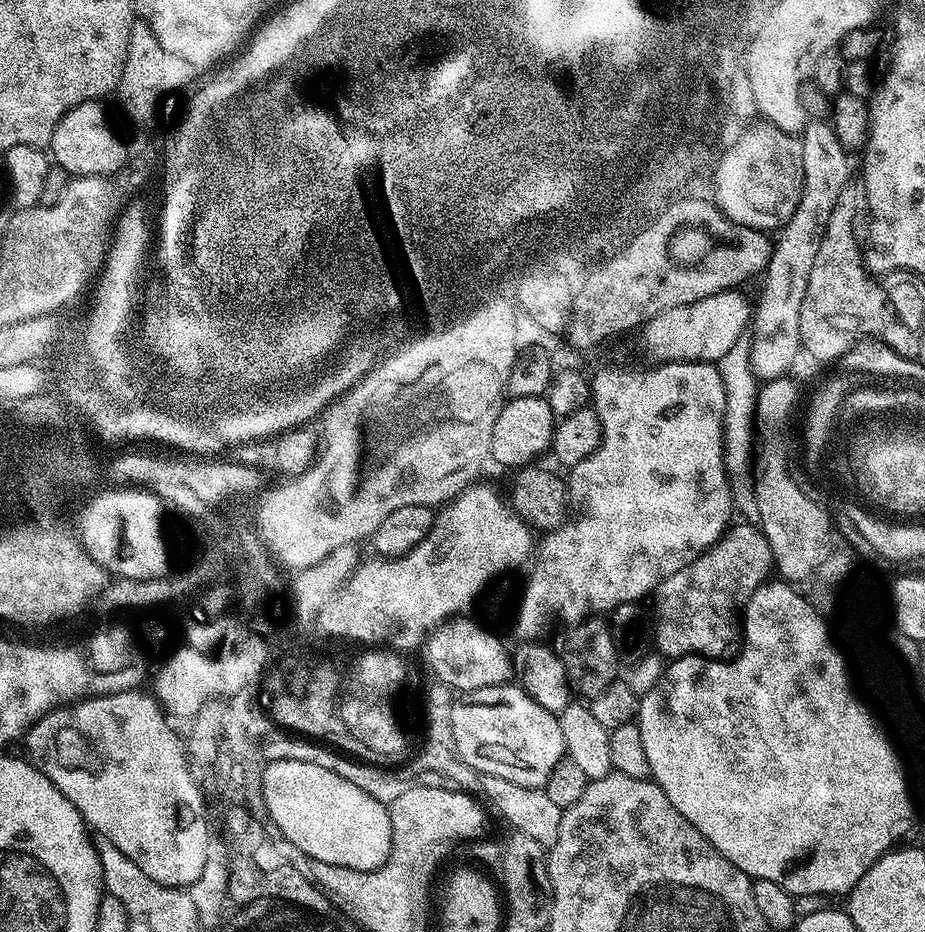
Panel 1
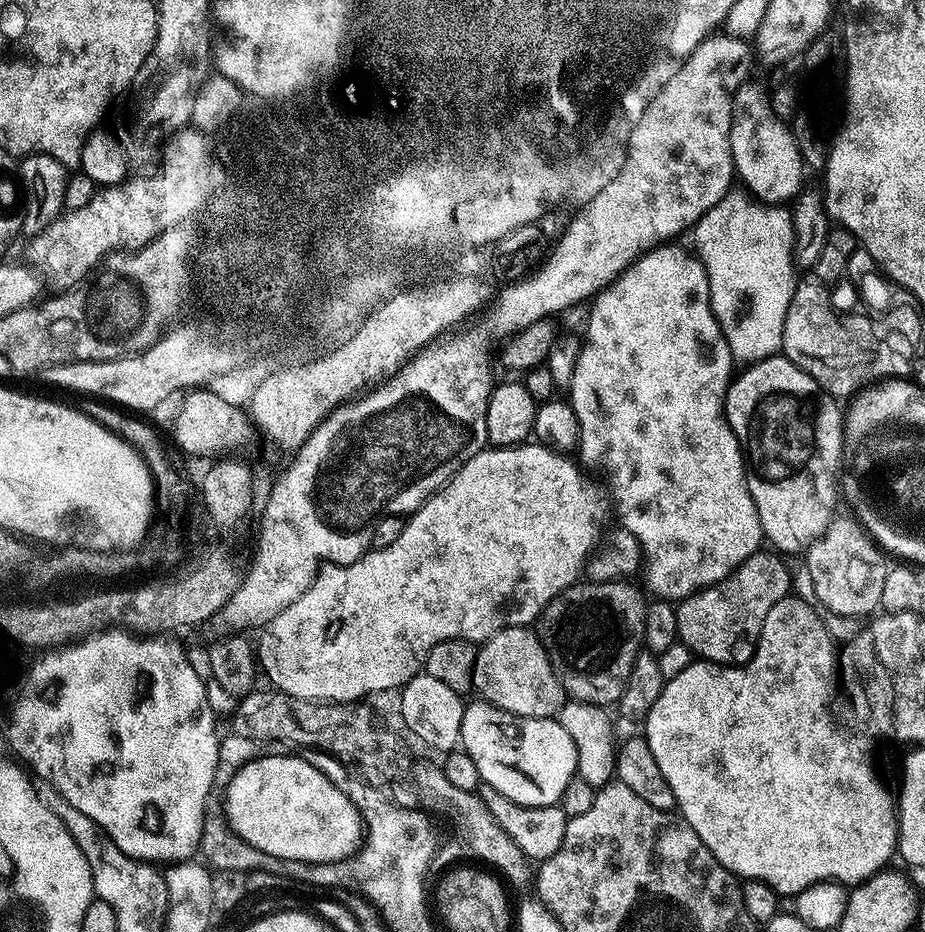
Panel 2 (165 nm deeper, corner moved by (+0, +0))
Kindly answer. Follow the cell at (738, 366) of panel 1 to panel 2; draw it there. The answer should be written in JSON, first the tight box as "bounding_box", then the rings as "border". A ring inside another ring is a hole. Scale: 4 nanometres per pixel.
{"bounding_box":[690,190,798,365],"border":[[[729,190],[718,203],[696,221],[690,237],[696,243],[695,255],[704,263],[712,312],[730,346],[733,361],[741,365],[757,364],[783,349],[782,330],[786,326],[786,310],[794,298],[798,283],[798,268],[793,261],[795,232],[792,213],[787,207],[761,202],[747,191]]]}

